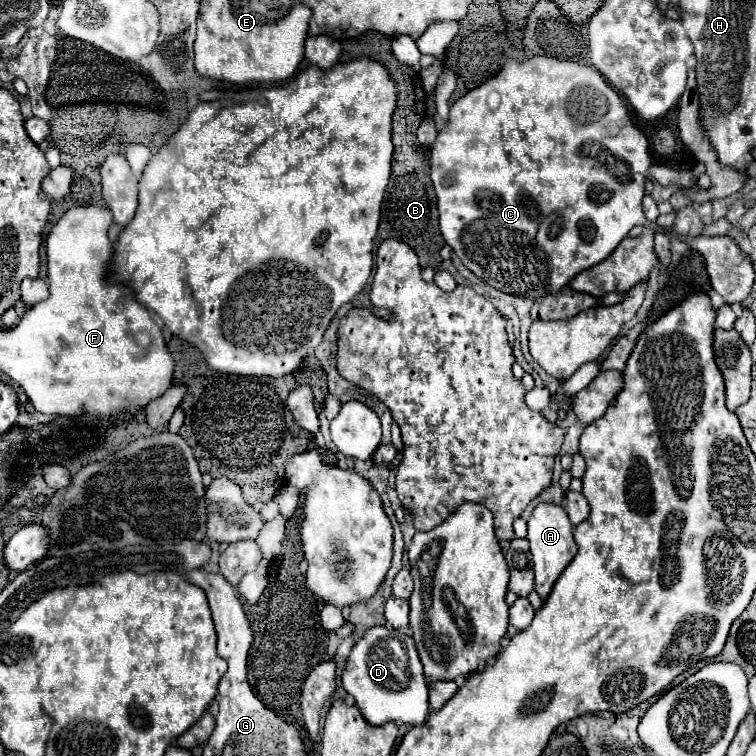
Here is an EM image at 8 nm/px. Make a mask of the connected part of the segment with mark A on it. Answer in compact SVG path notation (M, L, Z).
M540 503L528 521L528 539L534 559L534 573L536 573L536 593L540 595L542 601L548 599L552 585L576 555L576 541L572 531L574 529L566 511L554 503Z

